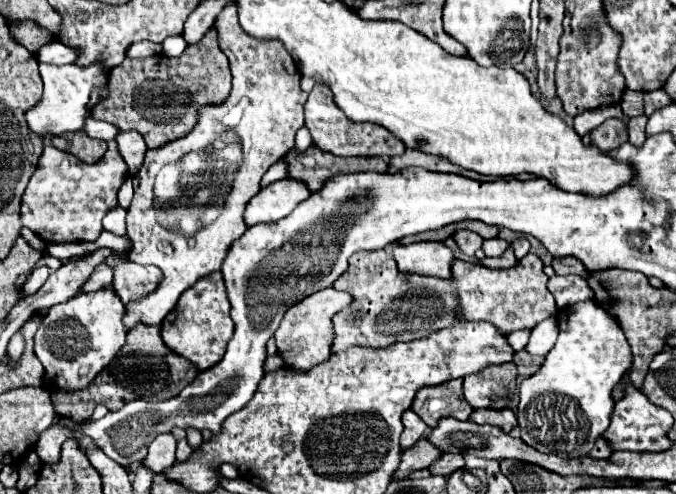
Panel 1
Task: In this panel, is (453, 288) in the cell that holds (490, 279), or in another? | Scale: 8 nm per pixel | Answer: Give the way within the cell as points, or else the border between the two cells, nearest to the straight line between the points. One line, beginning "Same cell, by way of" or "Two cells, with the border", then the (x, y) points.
Same cell, by way of (470, 277)

